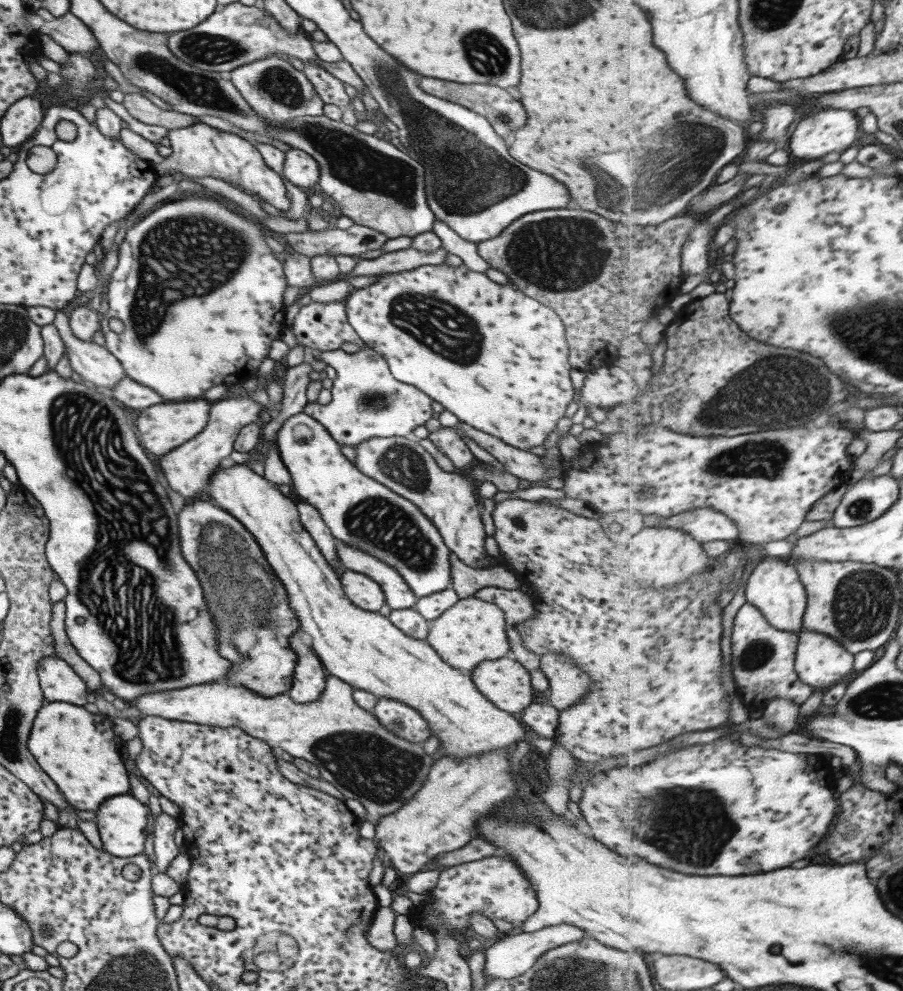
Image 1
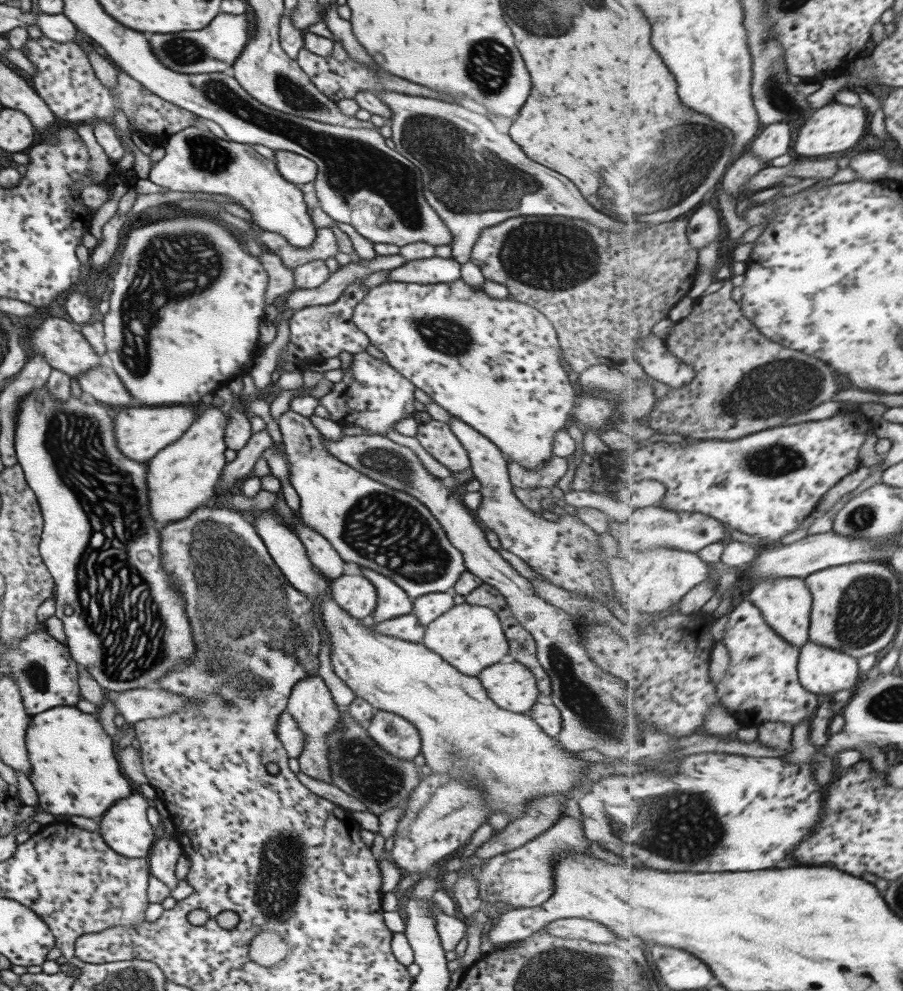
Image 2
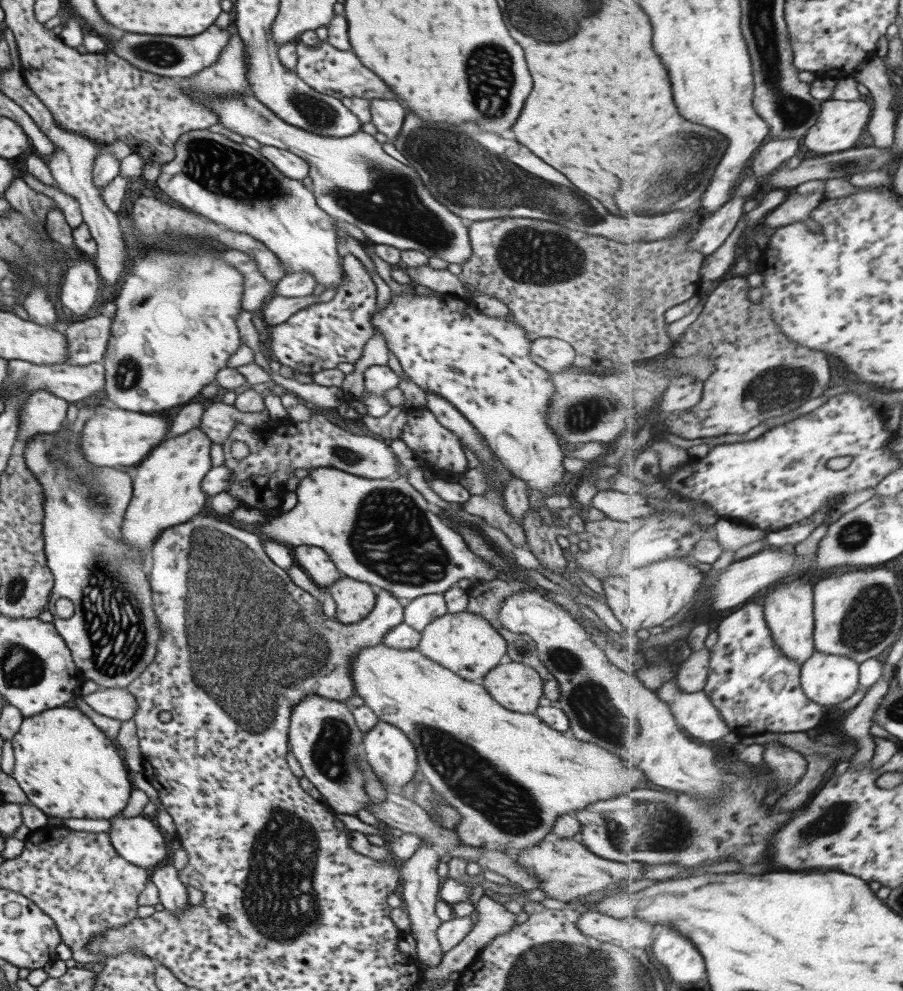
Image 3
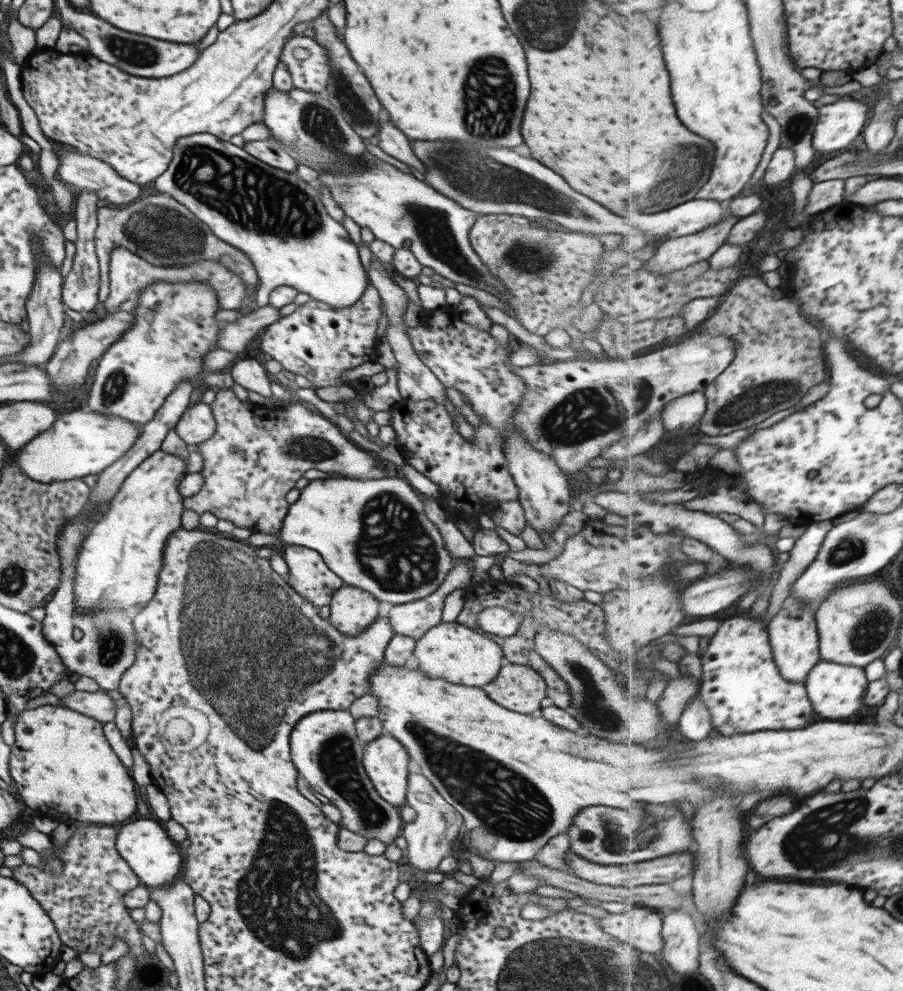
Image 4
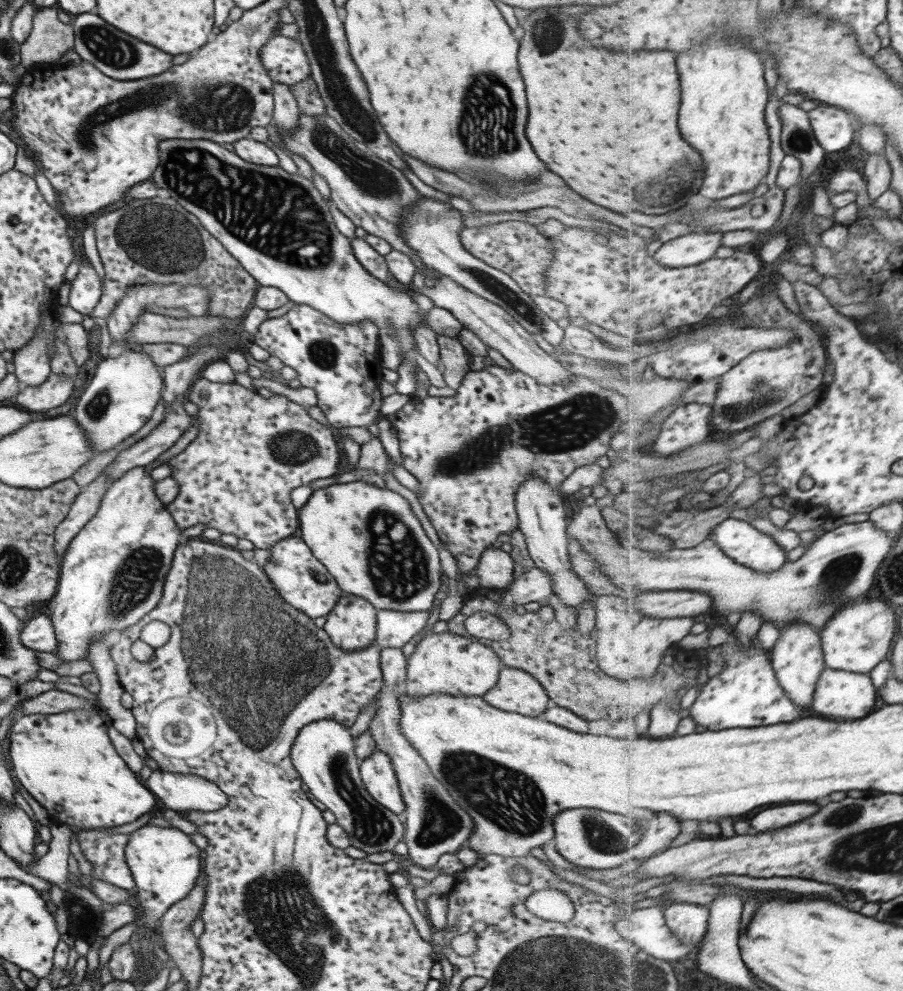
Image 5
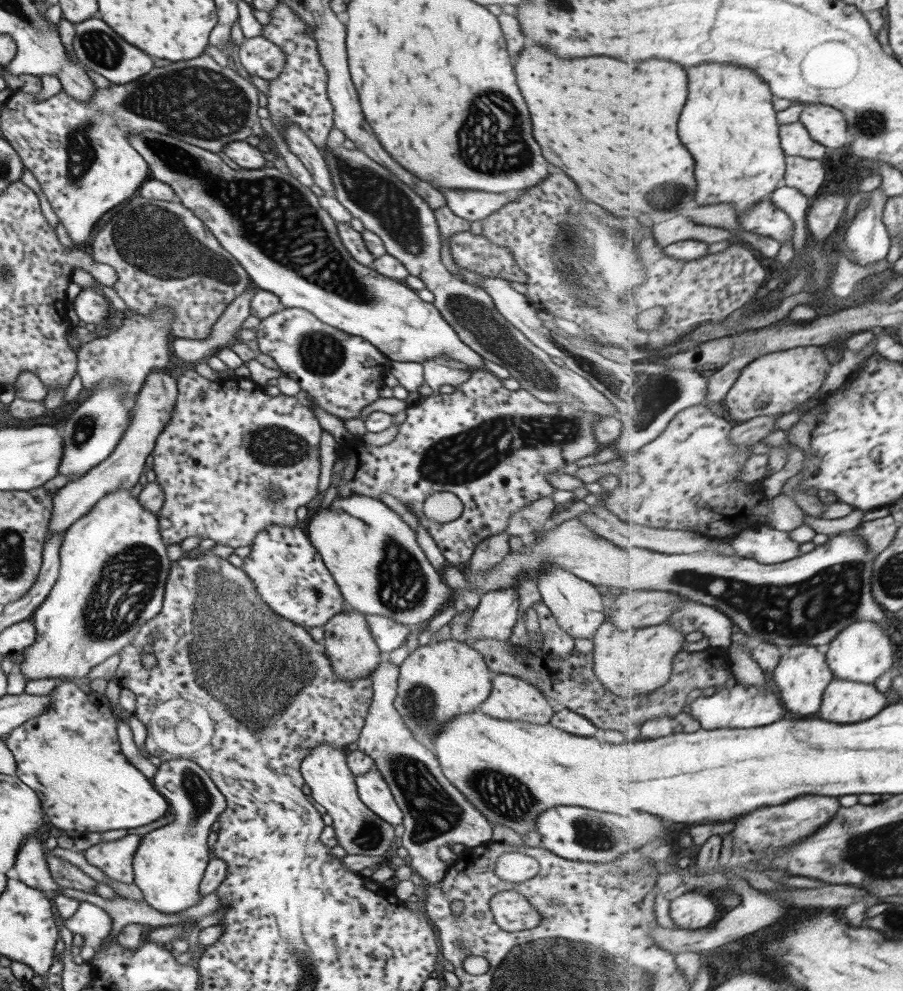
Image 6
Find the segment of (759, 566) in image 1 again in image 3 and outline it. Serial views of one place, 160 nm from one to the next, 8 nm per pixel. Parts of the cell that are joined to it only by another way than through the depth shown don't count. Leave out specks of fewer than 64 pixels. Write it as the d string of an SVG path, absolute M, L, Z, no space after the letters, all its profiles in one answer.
M786 580L776 584L771 593L761 600L764 613L768 619L769 628L777 646L790 659L800 662L800 665L811 658L816 650L816 611L814 585L803 580Z

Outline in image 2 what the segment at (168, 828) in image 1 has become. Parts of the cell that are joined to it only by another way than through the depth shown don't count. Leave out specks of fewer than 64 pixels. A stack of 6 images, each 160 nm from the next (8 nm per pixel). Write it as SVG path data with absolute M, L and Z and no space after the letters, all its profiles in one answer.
M158 830L157 836L152 842L152 848L147 854L148 870L150 876L161 880L170 891L178 882L174 876L174 867L181 853L179 843L173 837Z

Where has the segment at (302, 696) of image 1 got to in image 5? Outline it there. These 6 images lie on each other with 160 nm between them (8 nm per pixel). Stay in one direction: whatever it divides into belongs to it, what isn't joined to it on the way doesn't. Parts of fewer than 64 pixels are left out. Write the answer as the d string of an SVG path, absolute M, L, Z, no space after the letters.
M318 720L301 727L299 734L293 740L293 746L291 746L290 758L292 766L298 773L302 784L304 784L308 797L319 801L327 811L333 814L335 823L347 833L351 847L363 850L366 854L392 851L395 843L402 840L404 823L400 821L397 815L378 805L367 794L367 790L364 789L363 783L361 783L358 770L360 762L355 752L353 752L354 742L349 732L349 728L339 724L336 720Z

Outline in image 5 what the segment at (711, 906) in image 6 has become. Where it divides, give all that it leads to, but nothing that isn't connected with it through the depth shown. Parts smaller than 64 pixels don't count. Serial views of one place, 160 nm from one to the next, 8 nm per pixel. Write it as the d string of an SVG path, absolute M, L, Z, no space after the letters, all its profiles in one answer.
M673 903L664 908L667 927L686 944L698 944L704 940L710 914L707 905L696 903Z

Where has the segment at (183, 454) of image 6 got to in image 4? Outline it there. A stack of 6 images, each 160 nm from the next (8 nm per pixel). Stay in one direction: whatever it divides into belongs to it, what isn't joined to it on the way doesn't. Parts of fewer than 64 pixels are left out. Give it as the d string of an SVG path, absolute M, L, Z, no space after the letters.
M214 389L215 396L211 407L215 428L212 435L190 449L198 451L203 457L203 467L200 472L204 478L197 494L182 500L184 508L193 510L197 514L212 512L218 519L232 522L235 527L248 528L249 534L267 534L273 536L276 542L266 544L277 548L277 534L283 517L288 511L285 494L291 490L296 480L303 476L309 468L327 473L341 474L343 477L368 478L372 475L375 459L365 449L361 449L346 435L339 433L335 423L323 417L319 412L313 413L299 403L293 403L285 411L275 407L265 407L253 404L250 401L237 399L232 389Z

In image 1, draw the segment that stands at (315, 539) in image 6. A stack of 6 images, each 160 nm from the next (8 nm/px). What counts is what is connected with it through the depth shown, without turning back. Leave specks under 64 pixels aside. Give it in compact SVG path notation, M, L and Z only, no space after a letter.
M298 412L285 419L277 430L273 441L283 466L290 474L291 485L301 500L317 510L321 520L329 528L336 541L354 546L373 558L382 560L386 565L395 569L408 584L417 598L443 590L450 580L448 554L450 551L442 542L437 529L429 519L412 503L401 498L392 490L372 478L365 476L355 465L345 459L339 445L327 429L308 414Z

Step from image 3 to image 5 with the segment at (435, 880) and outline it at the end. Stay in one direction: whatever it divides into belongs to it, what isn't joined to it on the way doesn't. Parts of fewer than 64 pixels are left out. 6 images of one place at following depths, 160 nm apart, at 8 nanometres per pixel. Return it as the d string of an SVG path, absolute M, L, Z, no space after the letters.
M382 648L379 653L382 687L378 693L378 707L366 728L369 738L373 738L375 748L385 754L393 766L393 774L404 804L404 833L409 858L421 869L430 869L442 854L455 853L466 842L472 831L473 821L447 794L440 780L433 778L425 760L409 745L398 729L400 717L397 684L406 680L406 659L400 648Z

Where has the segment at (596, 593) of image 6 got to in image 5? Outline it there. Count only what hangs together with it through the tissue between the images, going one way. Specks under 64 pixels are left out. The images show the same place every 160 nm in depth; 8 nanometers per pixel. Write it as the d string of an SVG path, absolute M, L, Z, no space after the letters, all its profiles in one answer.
M529 475L516 490L513 505L518 518L517 527L523 534L529 558L535 567L550 574L553 581L552 593L577 614L583 603L587 601L593 603L595 597L571 570L567 550L569 538L566 533L569 518L565 516L565 508L561 500L558 489L546 485L542 478Z

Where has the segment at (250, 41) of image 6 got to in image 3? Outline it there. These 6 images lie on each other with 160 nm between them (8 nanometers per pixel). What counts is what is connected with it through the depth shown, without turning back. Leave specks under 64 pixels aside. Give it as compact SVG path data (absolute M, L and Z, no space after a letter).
M325 41L315 47L307 47L301 42L295 44L297 76L321 95L341 99L344 96L357 96L369 99L393 99L394 92L368 68L360 64L353 52L333 48Z

